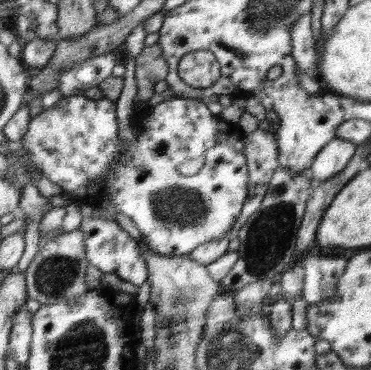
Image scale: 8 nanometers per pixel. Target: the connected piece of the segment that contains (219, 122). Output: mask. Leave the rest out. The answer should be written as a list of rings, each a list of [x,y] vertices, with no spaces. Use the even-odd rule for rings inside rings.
[[[85,95],[64,97],[58,104],[52,108],[45,110],[42,114],[37,116],[37,119],[32,120],[30,132],[23,137],[22,143],[25,150],[29,150],[34,157],[34,163],[44,172],[49,180],[57,183],[62,187],[63,192],[61,194],[75,194],[74,203],[90,203],[93,206],[98,206],[103,200],[109,200],[115,209],[119,212],[129,216],[140,229],[143,234],[143,242],[146,247],[152,249],[158,254],[168,256],[184,256],[191,254],[200,248],[201,245],[209,243],[209,241],[225,238],[229,236],[229,228],[233,226],[237,216],[241,214],[243,204],[247,197],[247,184],[248,184],[248,168],[246,165],[245,153],[243,153],[243,133],[239,129],[239,124],[235,123],[235,135],[229,135],[231,133],[231,127],[229,127],[229,121],[225,121],[225,118],[221,114],[213,114],[213,111],[207,107],[207,103],[203,103],[201,99],[194,98],[180,98],[173,97],[172,99],[165,99],[155,107],[149,109],[140,109],[138,107],[135,112],[135,121],[133,129],[137,131],[137,141],[133,143],[125,143],[119,139],[119,119],[117,119],[117,103],[109,100],[108,98],[102,98],[95,101],[95,99],[89,99]],[[199,157],[205,157],[205,165],[197,175],[183,175],[179,171],[179,167],[191,159],[199,159]]]

